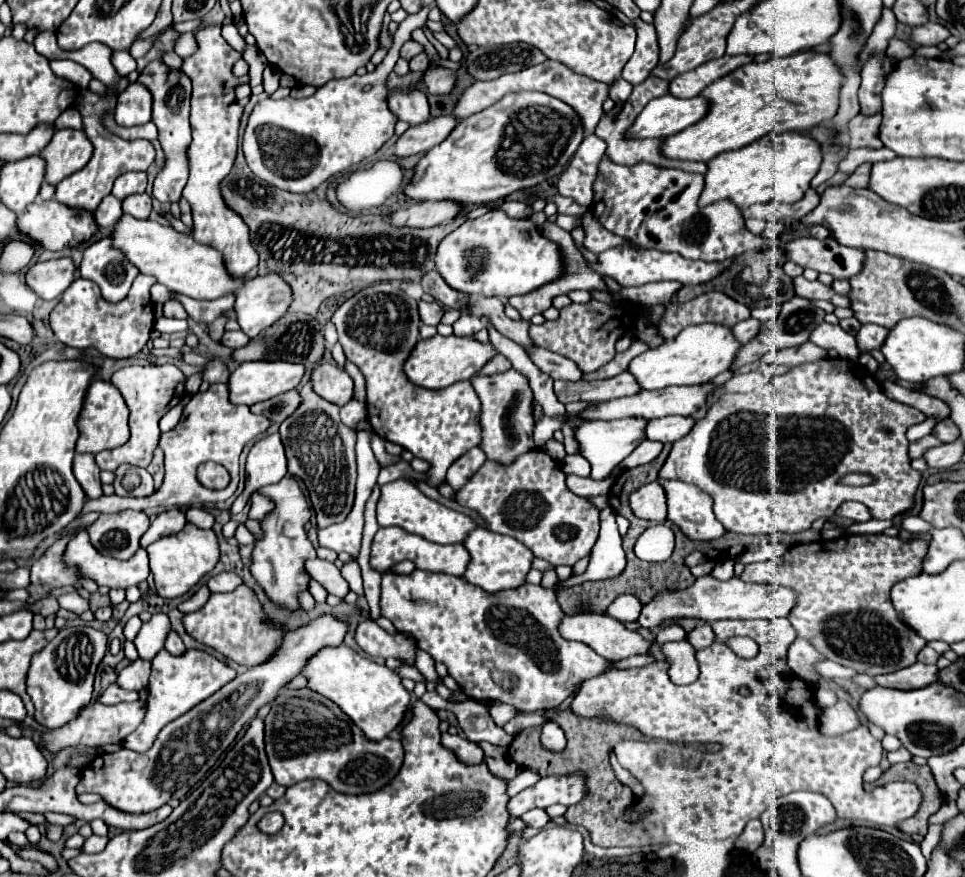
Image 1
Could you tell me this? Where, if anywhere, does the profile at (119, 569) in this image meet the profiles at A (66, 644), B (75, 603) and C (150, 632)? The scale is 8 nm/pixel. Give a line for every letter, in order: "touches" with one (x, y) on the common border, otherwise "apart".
A: apart
B: apart
C: apart

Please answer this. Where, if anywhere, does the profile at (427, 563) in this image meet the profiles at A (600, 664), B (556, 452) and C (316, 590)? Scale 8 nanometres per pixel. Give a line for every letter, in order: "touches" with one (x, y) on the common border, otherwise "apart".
A: touches (438, 571)
B: apart
C: apart

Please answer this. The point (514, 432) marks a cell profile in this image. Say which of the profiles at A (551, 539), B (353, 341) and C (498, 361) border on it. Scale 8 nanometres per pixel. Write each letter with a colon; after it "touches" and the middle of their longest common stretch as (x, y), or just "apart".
A: touches (513, 460)
B: touches (481, 409)
C: touches (494, 373)

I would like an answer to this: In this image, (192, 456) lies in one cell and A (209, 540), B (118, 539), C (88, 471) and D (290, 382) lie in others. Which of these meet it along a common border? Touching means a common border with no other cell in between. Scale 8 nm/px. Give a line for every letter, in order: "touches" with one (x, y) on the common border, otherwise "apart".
A: apart
B: touches (122, 510)
C: touches (94, 498)
D: touches (231, 400)

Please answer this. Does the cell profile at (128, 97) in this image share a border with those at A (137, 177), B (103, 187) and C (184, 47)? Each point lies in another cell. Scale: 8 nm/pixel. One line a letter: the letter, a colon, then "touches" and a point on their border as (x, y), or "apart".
A: apart
B: touches (115, 104)
C: apart

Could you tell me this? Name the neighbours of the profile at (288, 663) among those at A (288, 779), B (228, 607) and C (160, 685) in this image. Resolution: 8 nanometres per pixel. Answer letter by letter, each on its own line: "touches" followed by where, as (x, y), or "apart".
A: touches (277, 694)
B: touches (271, 656)
C: touches (178, 717)

